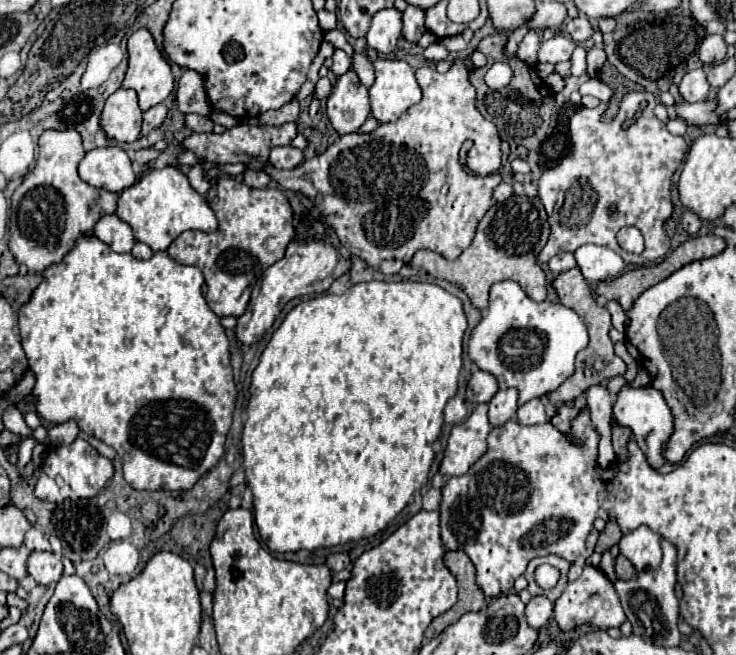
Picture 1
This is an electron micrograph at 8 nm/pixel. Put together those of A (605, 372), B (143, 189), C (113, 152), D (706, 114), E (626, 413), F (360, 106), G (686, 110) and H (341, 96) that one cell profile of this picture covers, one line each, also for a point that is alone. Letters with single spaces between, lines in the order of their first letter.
A
B
C
D G
E
F H

